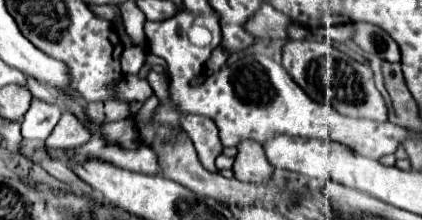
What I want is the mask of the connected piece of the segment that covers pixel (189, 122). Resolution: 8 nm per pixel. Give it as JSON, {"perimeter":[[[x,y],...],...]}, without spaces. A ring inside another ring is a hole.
{"perimeter":[[[182,113],[180,115],[180,127],[192,139],[202,165],[208,171],[218,171],[214,167],[214,159],[222,153],[222,143],[220,143],[218,127],[214,125],[214,121],[210,121],[208,117],[202,117],[202,115]]]}

